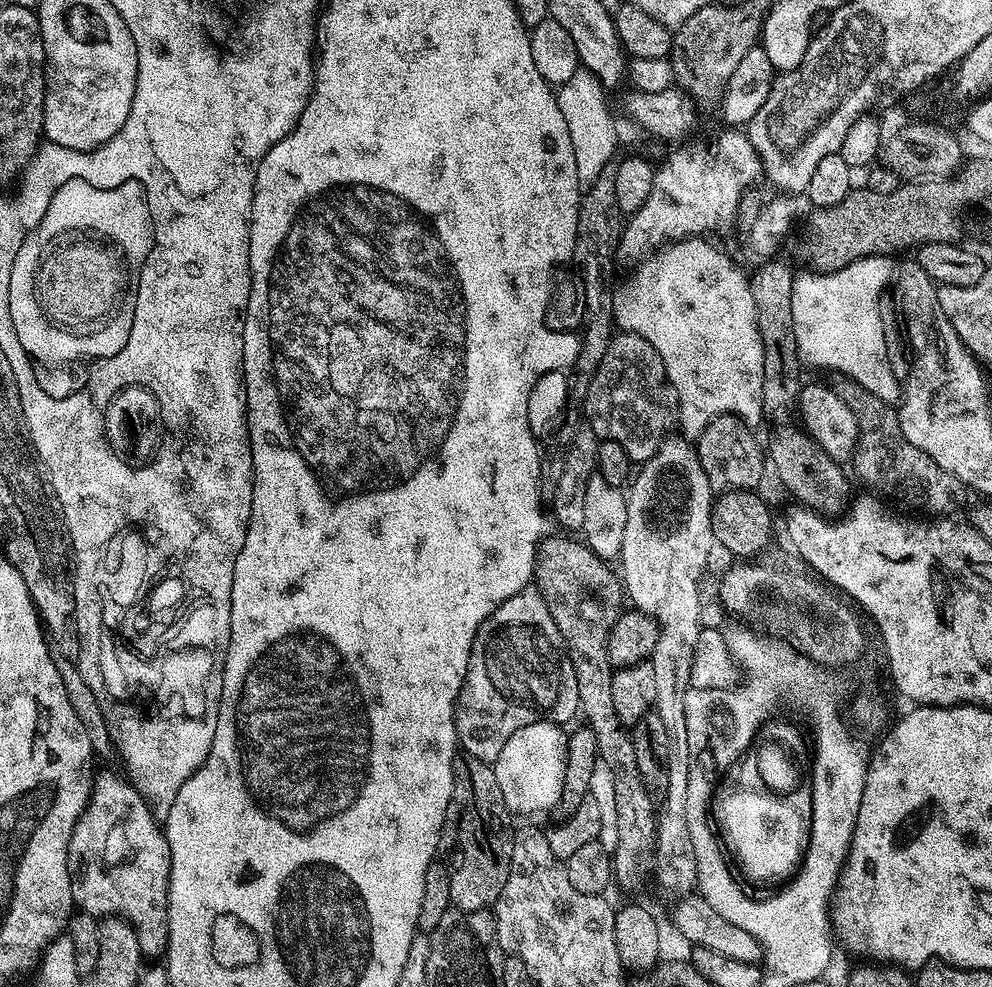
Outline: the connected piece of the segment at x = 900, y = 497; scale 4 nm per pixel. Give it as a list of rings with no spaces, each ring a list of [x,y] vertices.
[[[851,382],[839,385],[838,391],[846,406],[854,410],[854,418],[858,418],[860,437],[850,461],[851,467],[856,467],[857,474],[874,487],[871,489],[881,497],[889,501],[897,500],[908,508],[917,508],[920,511],[917,513],[951,513],[948,511],[956,504],[956,491],[961,491],[962,488],[960,481],[946,474],[946,470],[942,470],[934,458],[918,450],[918,446],[906,442],[900,429],[897,409]]]

